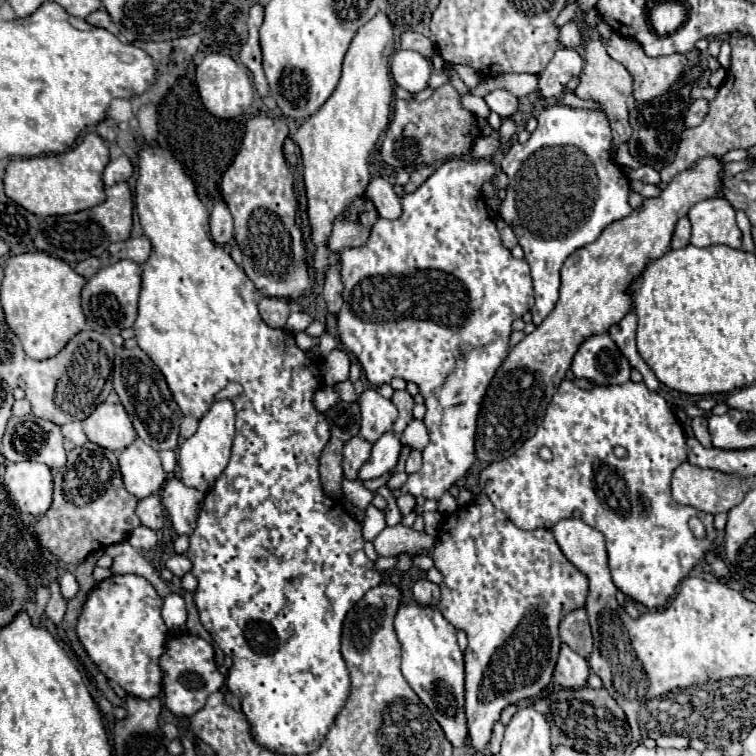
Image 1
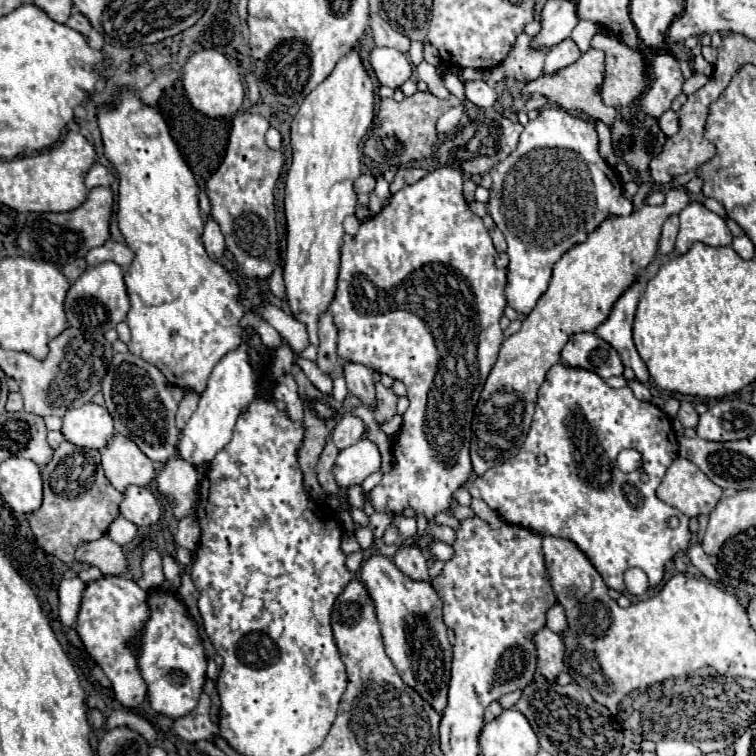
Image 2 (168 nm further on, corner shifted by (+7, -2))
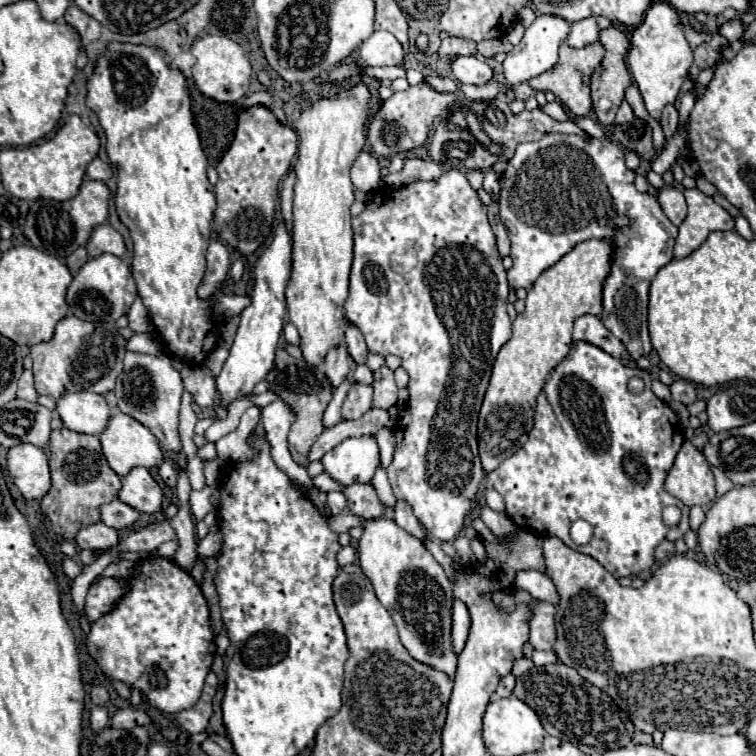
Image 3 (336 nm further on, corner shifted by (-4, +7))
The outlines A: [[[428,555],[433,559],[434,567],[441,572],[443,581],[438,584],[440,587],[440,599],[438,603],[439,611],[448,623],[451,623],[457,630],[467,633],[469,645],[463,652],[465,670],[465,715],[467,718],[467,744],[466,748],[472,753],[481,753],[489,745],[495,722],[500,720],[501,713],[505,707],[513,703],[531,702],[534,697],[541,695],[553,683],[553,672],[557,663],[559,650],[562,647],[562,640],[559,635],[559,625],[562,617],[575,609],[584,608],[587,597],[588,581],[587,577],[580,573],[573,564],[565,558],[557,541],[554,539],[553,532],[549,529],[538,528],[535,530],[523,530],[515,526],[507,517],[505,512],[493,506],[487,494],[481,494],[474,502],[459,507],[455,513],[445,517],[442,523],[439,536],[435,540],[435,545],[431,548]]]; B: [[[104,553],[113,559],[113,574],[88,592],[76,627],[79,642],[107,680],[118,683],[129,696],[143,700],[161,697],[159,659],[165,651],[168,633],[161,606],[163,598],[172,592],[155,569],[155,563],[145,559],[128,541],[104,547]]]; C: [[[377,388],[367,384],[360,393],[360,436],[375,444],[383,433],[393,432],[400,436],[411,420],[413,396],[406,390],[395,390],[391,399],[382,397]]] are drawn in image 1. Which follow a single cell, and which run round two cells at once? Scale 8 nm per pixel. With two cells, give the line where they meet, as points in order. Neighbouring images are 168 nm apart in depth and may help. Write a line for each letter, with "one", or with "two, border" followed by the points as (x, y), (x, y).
A: one
B: two, border (113, 574), (138, 574), (162, 598)
C: two, border (390, 399), (397, 412), (391, 426), (392, 431)

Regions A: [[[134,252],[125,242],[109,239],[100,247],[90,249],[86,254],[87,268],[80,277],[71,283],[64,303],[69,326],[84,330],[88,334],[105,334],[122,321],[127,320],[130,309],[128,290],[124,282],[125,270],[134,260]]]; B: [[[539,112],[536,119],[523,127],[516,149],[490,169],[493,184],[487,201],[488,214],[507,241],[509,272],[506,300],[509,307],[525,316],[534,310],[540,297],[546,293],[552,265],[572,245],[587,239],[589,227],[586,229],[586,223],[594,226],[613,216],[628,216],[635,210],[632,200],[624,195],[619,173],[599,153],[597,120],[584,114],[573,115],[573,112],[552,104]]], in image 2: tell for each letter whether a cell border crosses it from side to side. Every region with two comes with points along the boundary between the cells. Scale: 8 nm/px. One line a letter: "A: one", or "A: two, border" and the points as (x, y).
A: two, border (87, 268), (100, 262), (112, 261), (116, 262), (124, 270)
B: one

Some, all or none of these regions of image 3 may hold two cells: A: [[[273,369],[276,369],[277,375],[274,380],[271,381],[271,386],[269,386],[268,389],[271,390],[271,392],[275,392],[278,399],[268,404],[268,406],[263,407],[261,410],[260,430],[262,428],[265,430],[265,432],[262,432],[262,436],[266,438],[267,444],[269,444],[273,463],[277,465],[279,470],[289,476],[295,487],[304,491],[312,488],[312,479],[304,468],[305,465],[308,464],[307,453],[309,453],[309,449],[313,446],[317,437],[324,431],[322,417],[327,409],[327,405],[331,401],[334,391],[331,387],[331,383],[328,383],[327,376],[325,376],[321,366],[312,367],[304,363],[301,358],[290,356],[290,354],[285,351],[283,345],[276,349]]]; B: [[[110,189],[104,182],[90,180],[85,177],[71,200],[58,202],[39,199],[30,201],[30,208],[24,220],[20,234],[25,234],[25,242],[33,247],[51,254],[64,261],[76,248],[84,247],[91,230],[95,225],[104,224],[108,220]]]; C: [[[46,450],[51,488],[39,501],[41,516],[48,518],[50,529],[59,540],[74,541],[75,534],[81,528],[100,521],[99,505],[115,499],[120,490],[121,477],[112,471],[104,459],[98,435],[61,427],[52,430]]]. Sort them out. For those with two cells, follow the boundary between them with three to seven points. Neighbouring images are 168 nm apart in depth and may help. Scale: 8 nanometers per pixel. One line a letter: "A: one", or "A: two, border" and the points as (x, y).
A: two, border (277, 399), (281, 399), (294, 416), (287, 432), (287, 446), (290, 455), (303, 467)
B: one
C: one

